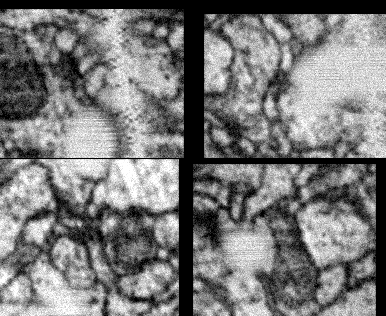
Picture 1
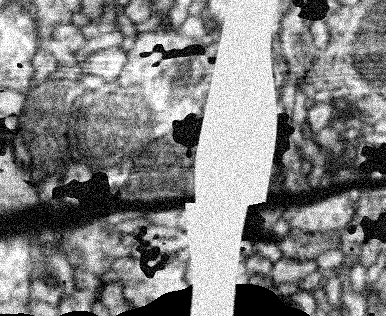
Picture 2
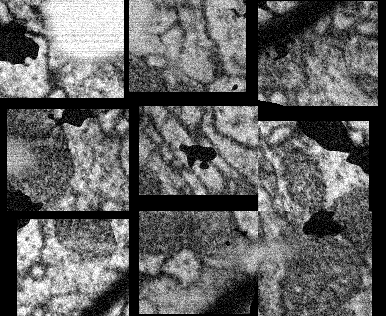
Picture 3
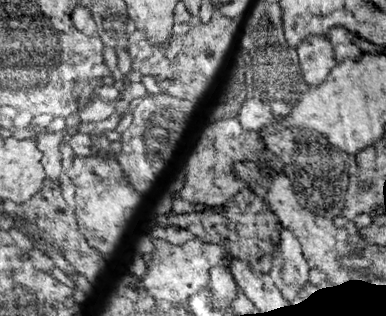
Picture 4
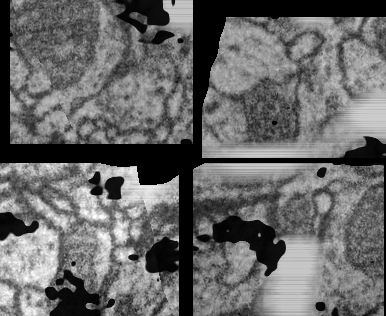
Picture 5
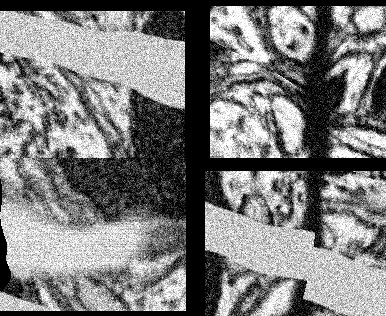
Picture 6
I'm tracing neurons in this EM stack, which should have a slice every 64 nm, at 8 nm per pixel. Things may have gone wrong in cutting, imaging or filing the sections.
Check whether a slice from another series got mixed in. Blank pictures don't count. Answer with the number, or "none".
6

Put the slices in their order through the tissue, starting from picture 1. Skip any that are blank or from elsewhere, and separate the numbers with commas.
1, 5, 4, 2, 3

